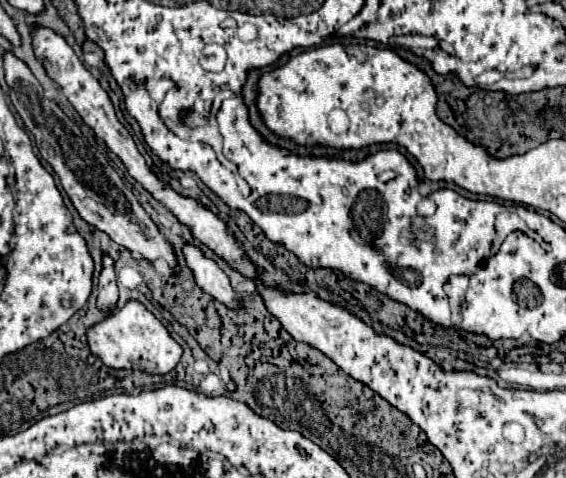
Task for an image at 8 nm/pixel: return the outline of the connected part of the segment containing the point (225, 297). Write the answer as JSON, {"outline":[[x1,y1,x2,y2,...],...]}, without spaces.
{"outline":[[185,246,183,254,187,260,187,266,195,274,195,282,199,284,199,288,203,292,211,294,215,300,219,300,221,304,225,304,231,310,239,310,243,306,241,300,237,298,235,290,231,288,225,272,213,260,205,258,197,246]]}

